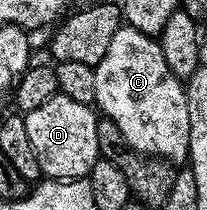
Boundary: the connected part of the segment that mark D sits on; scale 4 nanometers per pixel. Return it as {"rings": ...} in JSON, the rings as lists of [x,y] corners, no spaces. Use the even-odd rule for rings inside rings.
{"rings":[[[56,94],[43,106],[24,113],[24,118],[35,158],[39,158],[42,177],[50,180],[84,180],[88,177],[91,166],[95,166],[101,155],[97,133],[99,116],[90,105]]]}

